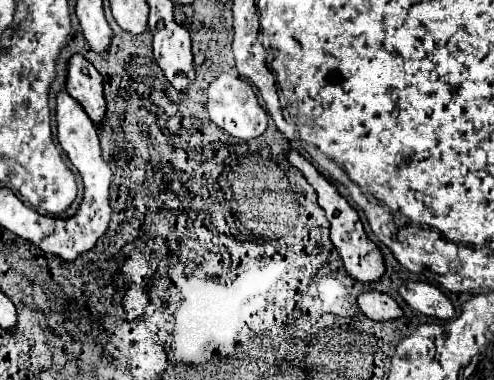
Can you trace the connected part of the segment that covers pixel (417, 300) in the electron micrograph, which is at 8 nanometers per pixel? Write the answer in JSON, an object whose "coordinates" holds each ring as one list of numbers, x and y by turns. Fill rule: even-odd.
{"coordinates":[[407,280,399,288,401,298,417,312,425,316,433,316,439,320,449,320,455,314,455,308,451,300,433,284,419,282,419,280]]}

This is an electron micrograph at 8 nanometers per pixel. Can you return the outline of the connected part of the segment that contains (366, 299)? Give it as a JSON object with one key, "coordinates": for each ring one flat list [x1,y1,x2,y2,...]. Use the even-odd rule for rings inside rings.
{"coordinates":[[379,290,361,292,357,302,359,302,359,308,363,310,363,314,371,320,395,320,403,314,401,308,397,306,397,302,389,294,379,292]]}

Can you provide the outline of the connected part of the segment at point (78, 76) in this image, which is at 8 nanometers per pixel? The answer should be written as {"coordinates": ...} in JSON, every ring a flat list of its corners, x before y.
{"coordinates":[[73,54,67,66,67,92,79,100,89,118,99,126,105,114,103,84,97,68,81,54]]}

